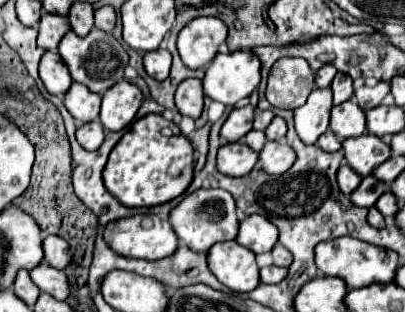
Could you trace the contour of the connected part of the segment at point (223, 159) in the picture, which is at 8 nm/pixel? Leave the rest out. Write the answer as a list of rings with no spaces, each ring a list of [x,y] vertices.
[[[241,141],[227,143],[217,153],[217,169],[229,177],[243,177],[255,167],[257,159],[259,159],[259,153],[255,153],[245,143]]]

